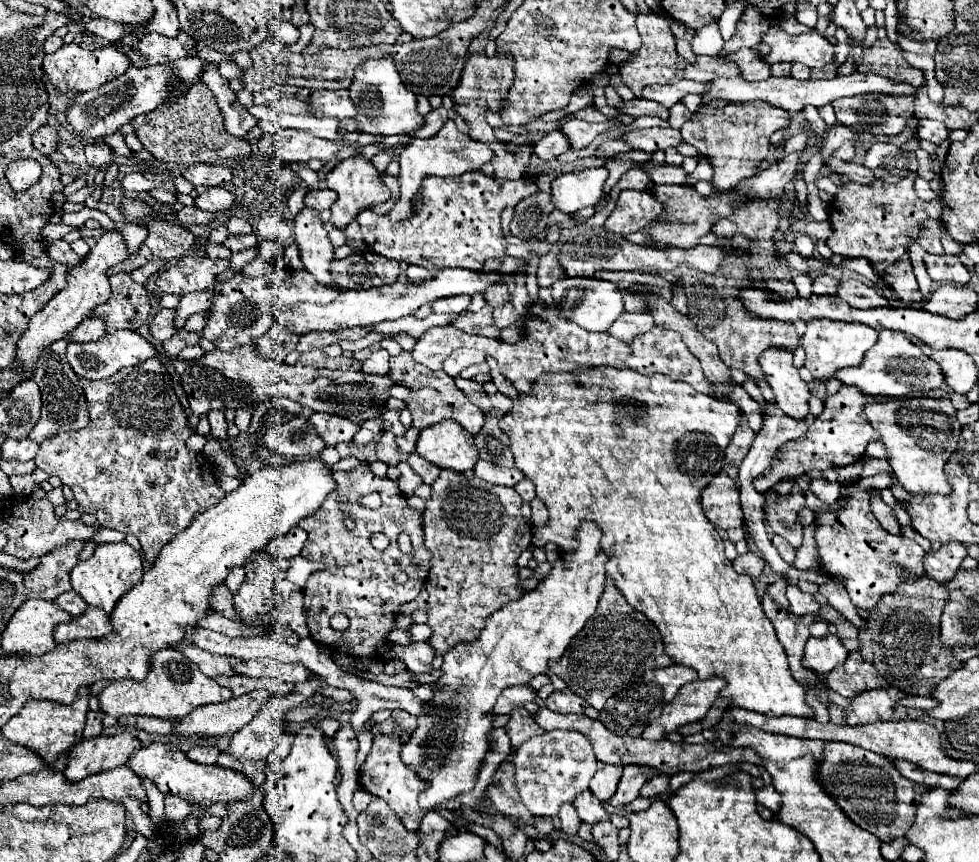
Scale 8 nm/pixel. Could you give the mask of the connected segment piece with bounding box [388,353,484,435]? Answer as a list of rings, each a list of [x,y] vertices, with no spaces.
[[[400,353],[398,357],[390,357],[390,379],[394,383],[400,383],[412,393],[404,399],[406,409],[412,413],[412,427],[424,429],[434,423],[440,423],[442,419],[454,419],[458,425],[462,425],[468,433],[476,435],[484,427],[484,411],[470,403],[470,399],[454,385],[454,379],[448,377],[442,369],[432,371],[424,365],[416,363],[410,353]]]

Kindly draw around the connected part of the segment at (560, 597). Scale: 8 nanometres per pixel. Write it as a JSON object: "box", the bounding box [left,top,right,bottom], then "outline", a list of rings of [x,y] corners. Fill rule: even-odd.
{"box":[402,521,608,811],"outline":[[[582,521],[576,531],[578,547],[570,553],[560,553],[560,557],[552,563],[552,571],[538,583],[536,589],[524,593],[524,597],[520,597],[518,601],[510,601],[502,605],[502,609],[492,613],[486,621],[486,629],[482,629],[480,639],[474,645],[458,645],[444,655],[444,675],[438,679],[434,699],[430,701],[434,715],[418,715],[418,727],[402,749],[402,761],[428,781],[428,789],[420,793],[422,809],[430,811],[434,805],[444,803],[474,787],[482,755],[486,755],[490,749],[488,731],[492,729],[492,715],[488,711],[494,707],[496,697],[506,687],[528,685],[534,675],[544,673],[548,669],[548,661],[562,657],[572,637],[594,615],[598,599],[604,593],[604,565],[608,561],[608,555],[602,551],[600,539],[602,529],[594,521]]]}

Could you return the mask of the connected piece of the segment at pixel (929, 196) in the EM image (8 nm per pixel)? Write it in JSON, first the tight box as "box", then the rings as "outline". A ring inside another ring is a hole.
{"box":[914,176,937,201],"outline":[[[917,176],[914,188],[917,196],[924,201],[929,201],[937,197],[937,194],[930,188],[929,182],[921,176]]]}

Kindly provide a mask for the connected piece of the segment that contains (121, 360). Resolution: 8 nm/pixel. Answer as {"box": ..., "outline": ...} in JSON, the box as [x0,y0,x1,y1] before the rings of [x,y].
{"box":[66,331,156,379],"outline":[[[116,331],[112,335],[106,335],[98,341],[90,341],[90,343],[68,343],[66,347],[66,361],[68,365],[74,369],[74,373],[78,375],[78,379],[108,379],[110,375],[114,375],[118,369],[122,367],[134,367],[150,357],[156,357],[156,349],[136,331]]]}

